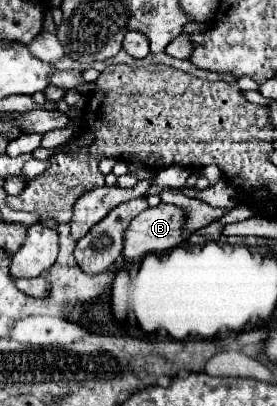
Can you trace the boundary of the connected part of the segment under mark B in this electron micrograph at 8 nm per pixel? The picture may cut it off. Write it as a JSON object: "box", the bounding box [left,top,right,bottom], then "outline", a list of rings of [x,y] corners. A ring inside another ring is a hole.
{"box":[125,203,185,261],"outline":[[[159,203],[143,211],[125,231],[125,261],[137,261],[147,253],[163,253],[177,247],[183,241],[185,221],[185,209],[169,203]]]}

